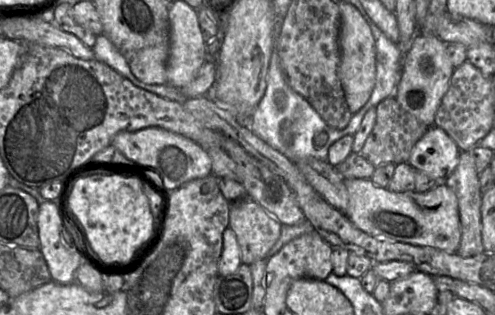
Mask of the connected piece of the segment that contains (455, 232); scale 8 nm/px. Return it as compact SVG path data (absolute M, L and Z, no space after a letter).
M345 178L349 203L344 213L366 233L392 241L427 246L447 252L457 252L461 241L458 199L445 183L426 192L396 192L375 185L370 179Z

